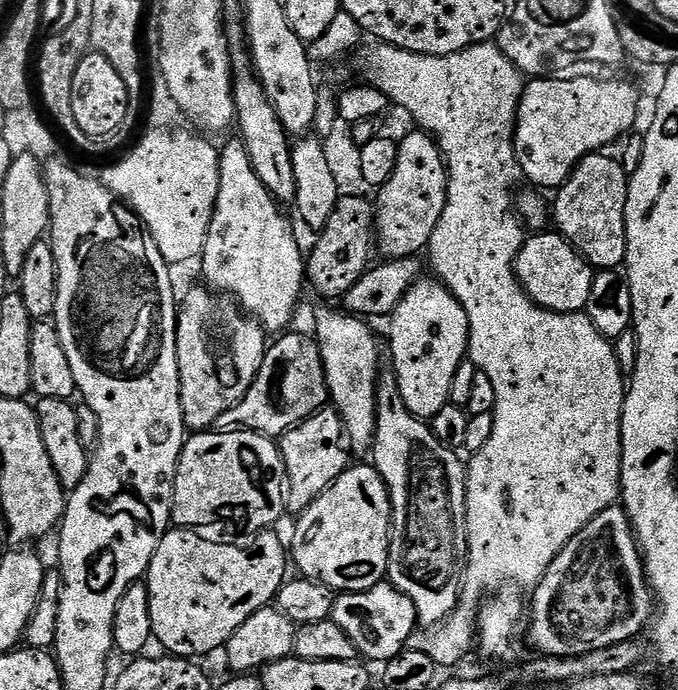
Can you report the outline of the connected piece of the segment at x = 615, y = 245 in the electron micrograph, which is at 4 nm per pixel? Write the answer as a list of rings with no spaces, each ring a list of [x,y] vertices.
[[[602,152],[592,153],[576,164],[571,178],[557,189],[556,200],[552,202],[553,223],[559,235],[564,237],[576,251],[595,269],[611,271],[624,264],[625,254],[628,252],[625,228],[626,198],[628,197],[629,175],[623,169],[621,161],[604,156]]]

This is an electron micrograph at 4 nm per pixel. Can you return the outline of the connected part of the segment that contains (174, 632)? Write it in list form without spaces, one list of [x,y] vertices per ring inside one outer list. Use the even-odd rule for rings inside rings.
[[[173,527],[162,538],[162,542],[158,546],[158,550],[154,554],[154,558],[150,562],[146,573],[146,583],[148,593],[150,594],[150,622],[152,623],[152,634],[155,643],[161,644],[165,653],[173,656],[182,656],[185,658],[201,658],[207,652],[216,652],[225,647],[228,639],[234,634],[234,630],[238,630],[238,626],[242,626],[242,622],[246,622],[246,618],[250,618],[250,614],[254,614],[258,610],[269,607],[275,601],[277,594],[280,593],[280,588],[284,585],[286,577],[290,572],[290,560],[286,555],[286,544],[275,536],[275,531],[265,530],[257,532],[251,537],[252,544],[248,544],[245,548],[239,548],[236,544],[215,544],[212,540],[203,540],[201,533],[196,530],[186,528]]]

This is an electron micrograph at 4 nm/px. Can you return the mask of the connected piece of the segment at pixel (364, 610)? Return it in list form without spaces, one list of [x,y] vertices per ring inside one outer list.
[[[391,582],[375,584],[365,592],[345,592],[337,595],[336,605],[332,611],[332,621],[354,642],[357,653],[365,661],[393,660],[399,652],[405,651],[418,628],[416,607],[406,594],[402,594]]]

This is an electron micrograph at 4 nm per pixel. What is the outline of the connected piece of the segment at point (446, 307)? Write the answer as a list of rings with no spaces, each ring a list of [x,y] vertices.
[[[421,278],[398,302],[388,328],[396,389],[413,416],[431,418],[450,403],[448,395],[458,366],[468,354],[466,310],[438,278]]]

